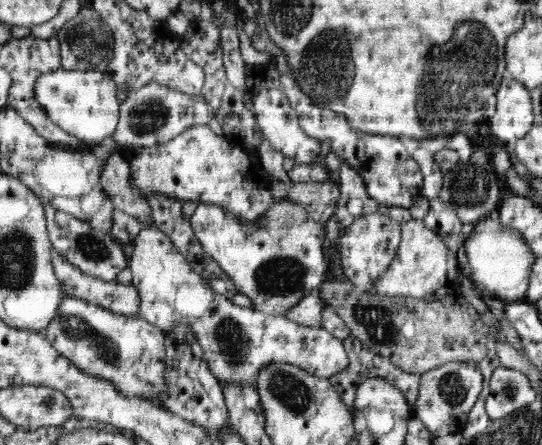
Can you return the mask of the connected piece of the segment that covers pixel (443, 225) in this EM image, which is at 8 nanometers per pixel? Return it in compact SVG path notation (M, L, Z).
M439 198L430 199L429 212L422 220L427 228L442 236L449 249L456 251L464 244L465 237L461 231L463 222L452 204Z

